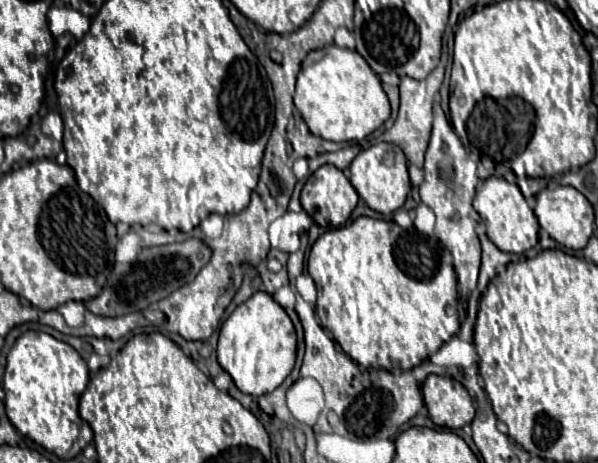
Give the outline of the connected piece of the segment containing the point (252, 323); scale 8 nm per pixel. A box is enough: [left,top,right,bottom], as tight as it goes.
[218,292,296,396]

